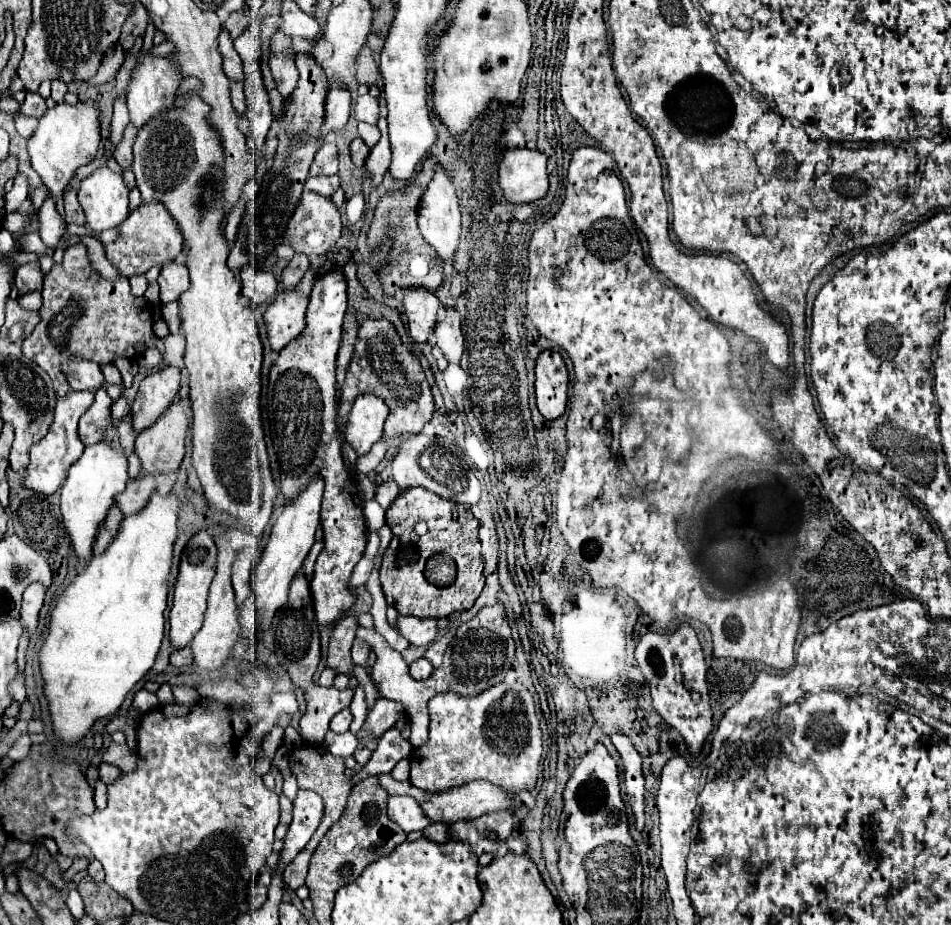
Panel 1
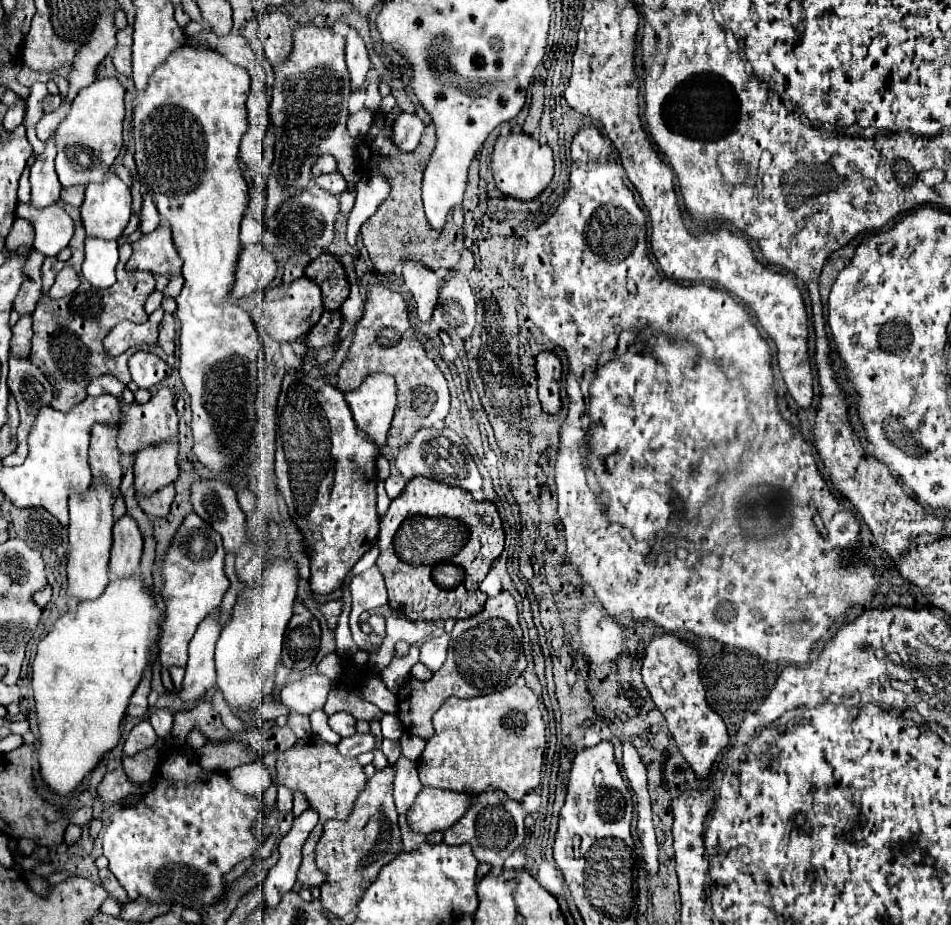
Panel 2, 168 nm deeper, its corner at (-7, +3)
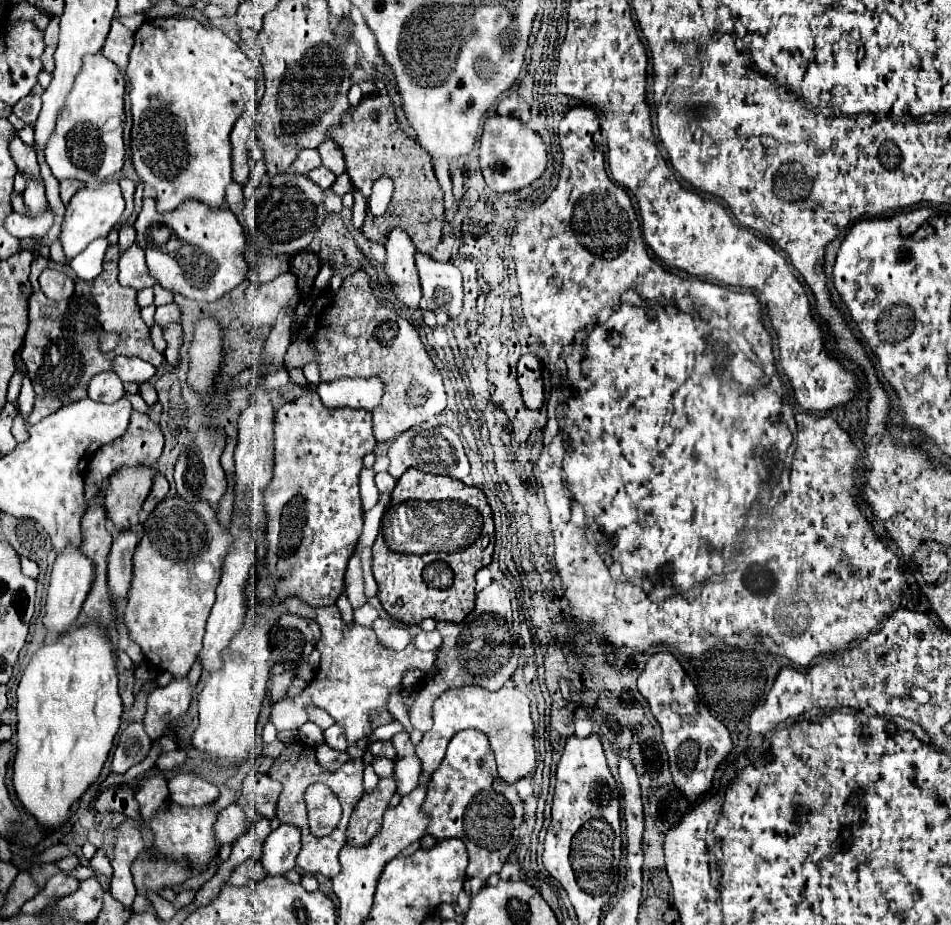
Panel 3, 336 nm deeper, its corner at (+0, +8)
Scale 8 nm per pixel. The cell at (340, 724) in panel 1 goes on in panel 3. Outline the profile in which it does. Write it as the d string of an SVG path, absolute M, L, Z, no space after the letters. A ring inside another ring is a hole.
M339 723L331 725L329 729L323 731L323 737L325 737L325 743L331 745L333 749L339 749L339 751L345 751L347 749L347 739L345 739L343 725L339 725Z

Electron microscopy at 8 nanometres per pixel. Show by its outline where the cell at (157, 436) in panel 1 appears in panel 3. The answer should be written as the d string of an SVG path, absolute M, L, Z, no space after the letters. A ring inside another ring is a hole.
M125 465L111 475L111 485L107 489L107 519L115 529L133 529L137 527L139 511L147 499L153 477L157 469L151 465Z

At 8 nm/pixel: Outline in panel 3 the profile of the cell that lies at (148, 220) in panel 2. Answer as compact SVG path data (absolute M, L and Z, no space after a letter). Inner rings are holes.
M145 197L135 229L137 243L145 249L151 275L173 293L195 301L217 301L235 289L249 273L251 265L245 257L247 235L227 207L213 211L203 203L187 201L187 205L181 205L175 213L161 215L155 211L155 201Z

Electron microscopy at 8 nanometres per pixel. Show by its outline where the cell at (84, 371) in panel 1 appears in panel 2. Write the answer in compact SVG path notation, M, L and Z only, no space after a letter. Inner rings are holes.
M98 376L88 384L88 396L102 396L102 394L120 396L122 390L124 390L124 384L114 376Z

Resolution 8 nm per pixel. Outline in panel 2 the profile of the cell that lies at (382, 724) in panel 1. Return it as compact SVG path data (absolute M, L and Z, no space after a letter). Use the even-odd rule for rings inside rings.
M354 734L350 738L342 738L336 748L344 758L358 758L364 752L374 750L376 740L374 740L372 734Z

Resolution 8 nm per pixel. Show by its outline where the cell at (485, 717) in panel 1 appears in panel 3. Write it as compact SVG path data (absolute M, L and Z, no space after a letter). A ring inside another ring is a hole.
M475 685L463 689L445 691L433 703L433 729L423 733L421 743L417 745L417 757L421 761L421 773L431 779L435 769L445 757L445 749L451 737L463 729L477 729L489 737L491 749L495 751L499 777L507 783L523 779L535 767L535 737L533 737L533 719L529 697L513 685L501 687L499 691L487 691Z

